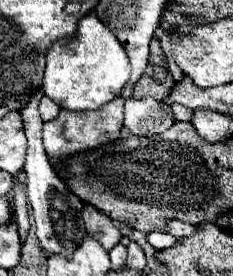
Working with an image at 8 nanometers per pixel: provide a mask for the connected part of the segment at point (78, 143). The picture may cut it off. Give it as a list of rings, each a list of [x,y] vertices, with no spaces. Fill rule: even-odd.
[[[119,95],[95,111],[61,109],[57,119],[43,123],[43,147],[51,167],[61,167],[61,161],[67,157],[73,157],[77,153],[85,153],[85,151],[97,149],[99,145],[115,141],[121,129],[123,129],[123,97]]]

